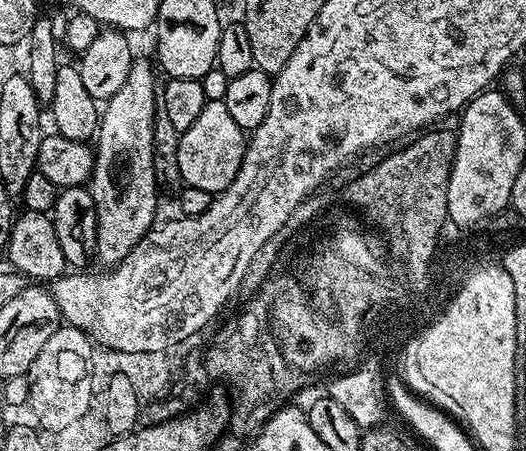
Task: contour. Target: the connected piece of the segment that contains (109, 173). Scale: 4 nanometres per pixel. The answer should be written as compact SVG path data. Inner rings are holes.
M142 57L135 58L124 85L120 85L120 90L111 99L105 100L100 111L92 176L92 194L98 218L94 250L96 259L106 265L124 261L124 257L132 253L134 246L156 223L154 214L158 208L160 188L154 176L152 153L156 87L154 91L155 68L151 67Z

